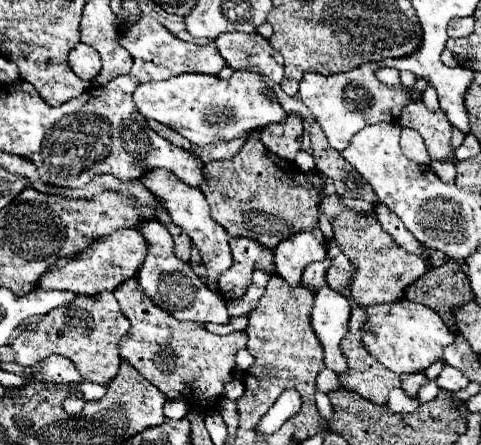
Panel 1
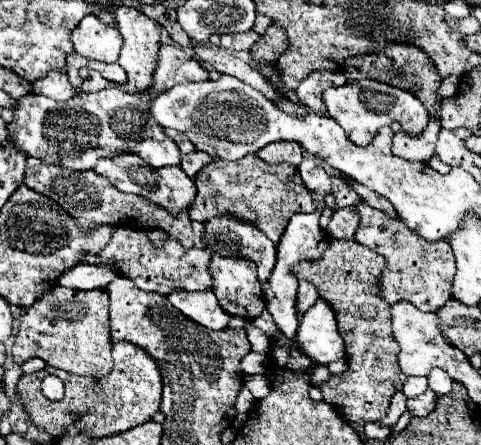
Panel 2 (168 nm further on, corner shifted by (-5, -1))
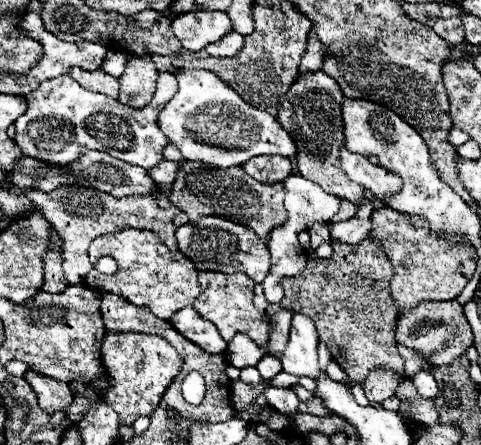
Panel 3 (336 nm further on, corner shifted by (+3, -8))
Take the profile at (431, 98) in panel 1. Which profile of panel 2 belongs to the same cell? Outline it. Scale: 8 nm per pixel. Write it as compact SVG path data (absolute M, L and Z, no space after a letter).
M430 119L428 127L424 129L424 133L420 137L410 137L402 131L394 133L392 137L392 153L396 153L398 157L404 157L408 161L424 161L428 163L430 157L434 155L434 145L436 145L436 137L440 133L440 119Z

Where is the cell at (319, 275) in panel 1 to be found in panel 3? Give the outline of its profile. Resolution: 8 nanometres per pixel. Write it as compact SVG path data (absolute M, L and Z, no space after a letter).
M288 308L278 310L270 320L272 320L272 330L270 330L270 340L272 340L272 348L264 348L264 352L272 354L272 356L282 356L286 342L288 342L288 332L290 332L290 320L292 320L294 312Z

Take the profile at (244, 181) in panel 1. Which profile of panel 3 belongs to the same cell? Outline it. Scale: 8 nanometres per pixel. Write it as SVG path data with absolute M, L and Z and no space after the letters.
M184 160L180 176L172 186L170 202L178 210L186 212L190 220L196 220L200 216L224 216L226 220L252 228L262 242L268 242L268 232L272 232L278 224L284 224L284 220L288 220L288 212L284 210L284 194L284 182L262 184L254 180L250 174L246 174L242 166L220 170L208 168L200 162Z

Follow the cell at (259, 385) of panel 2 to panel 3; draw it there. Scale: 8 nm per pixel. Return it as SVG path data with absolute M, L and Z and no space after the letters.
M266 388L264 396L272 408L276 408L278 412L288 414L288 416L296 414L298 404L300 404L298 396L290 388Z

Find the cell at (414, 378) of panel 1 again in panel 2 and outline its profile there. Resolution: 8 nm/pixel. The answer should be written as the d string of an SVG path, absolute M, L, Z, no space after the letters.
M397 391L390 402L388 415L379 420L378 423L381 425L392 426L397 423L400 416L407 410L407 398L402 393L402 391Z

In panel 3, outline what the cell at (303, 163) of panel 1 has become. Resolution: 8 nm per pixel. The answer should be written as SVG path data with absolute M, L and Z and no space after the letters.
M316 222L311 229L309 230L310 234L310 250L307 252L309 255L312 251L314 251L320 244L322 243L330 243L330 231L327 223Z

